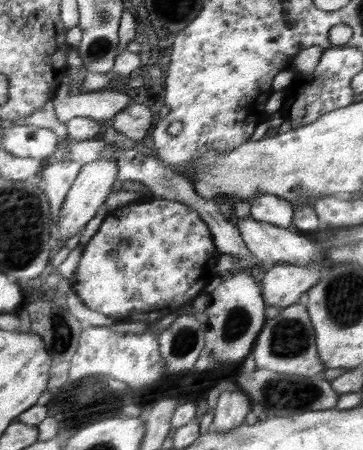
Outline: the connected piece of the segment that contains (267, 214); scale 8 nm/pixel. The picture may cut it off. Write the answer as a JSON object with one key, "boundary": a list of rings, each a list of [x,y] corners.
{"boundary":[[[261,194],[251,199],[250,216],[277,227],[289,227],[293,217],[293,207],[286,199],[277,195]]]}

